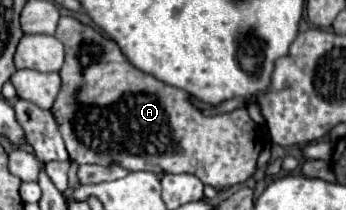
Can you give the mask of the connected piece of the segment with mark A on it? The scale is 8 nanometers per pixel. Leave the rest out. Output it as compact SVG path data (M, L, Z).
M72 16L60 18L56 38L66 48L66 60L58 72L62 78L62 88L52 106L52 114L58 118L58 128L74 162L102 166L106 166L106 162L114 162L126 170L148 170L154 174L188 172L216 190L228 190L252 178L264 142L258 124L252 122L246 108L220 116L204 116L202 110L192 106L188 92L140 72L128 62L114 40L102 36L92 26L86 26Z

